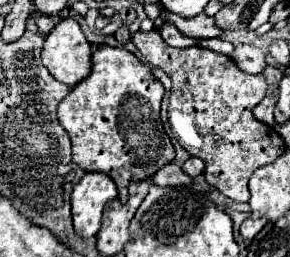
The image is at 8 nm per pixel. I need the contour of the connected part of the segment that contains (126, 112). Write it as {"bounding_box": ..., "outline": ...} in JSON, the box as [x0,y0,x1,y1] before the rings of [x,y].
{"bounding_box":[57,46,175,202],"outline":[[[95,46],[91,54],[91,72],[85,80],[75,84],[69,94],[61,100],[61,106],[57,108],[57,118],[61,126],[65,126],[65,132],[71,138],[73,144],[73,162],[83,168],[85,172],[103,172],[113,178],[119,190],[121,202],[127,198],[127,186],[129,180],[143,180],[155,174],[161,166],[169,164],[175,158],[173,144],[169,136],[163,130],[159,108],[163,98],[163,86],[153,78],[149,68],[141,64],[135,54],[127,52],[125,48],[113,48],[113,46]]]}

